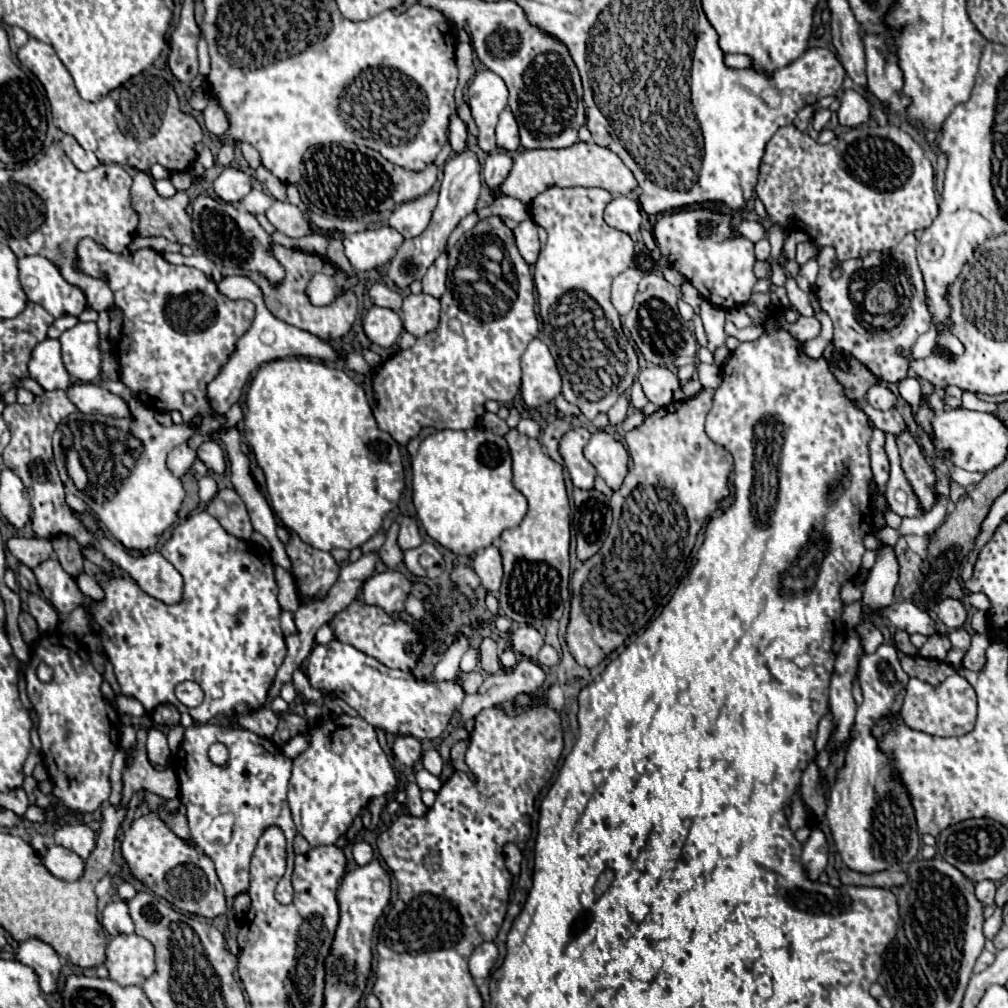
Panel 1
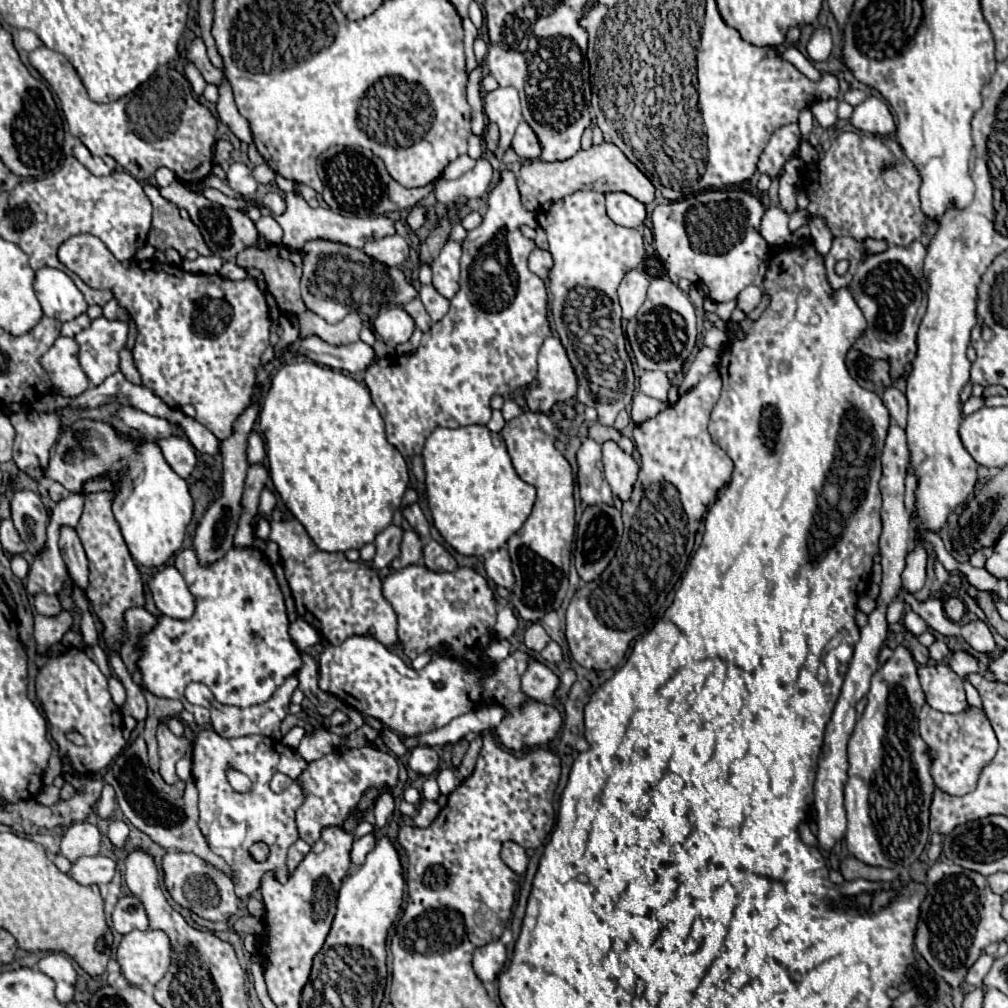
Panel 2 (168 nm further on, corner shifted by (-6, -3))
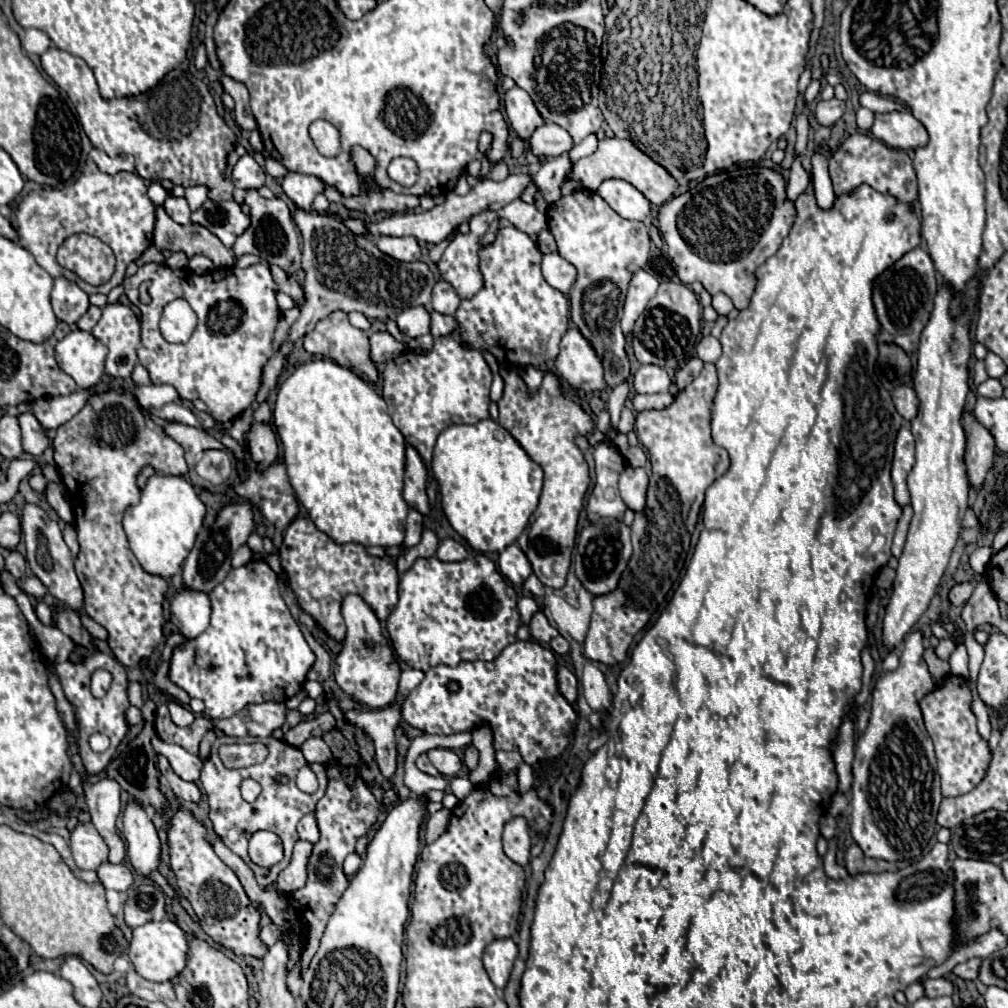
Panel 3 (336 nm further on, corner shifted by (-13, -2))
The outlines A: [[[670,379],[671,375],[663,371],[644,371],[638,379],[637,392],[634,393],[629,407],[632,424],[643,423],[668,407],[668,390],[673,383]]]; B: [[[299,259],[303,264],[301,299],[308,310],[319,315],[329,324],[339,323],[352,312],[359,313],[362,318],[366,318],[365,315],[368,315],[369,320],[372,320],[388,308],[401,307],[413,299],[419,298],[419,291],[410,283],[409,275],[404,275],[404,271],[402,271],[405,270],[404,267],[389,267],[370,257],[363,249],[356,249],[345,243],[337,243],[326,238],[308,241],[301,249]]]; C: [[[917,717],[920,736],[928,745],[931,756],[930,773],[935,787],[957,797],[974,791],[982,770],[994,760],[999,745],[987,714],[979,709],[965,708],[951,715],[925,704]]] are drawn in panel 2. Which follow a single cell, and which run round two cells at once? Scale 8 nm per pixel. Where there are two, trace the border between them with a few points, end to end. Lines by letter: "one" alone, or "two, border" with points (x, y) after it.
A: two, border (637, 392), (641, 391), (667, 403)
B: one
C: one

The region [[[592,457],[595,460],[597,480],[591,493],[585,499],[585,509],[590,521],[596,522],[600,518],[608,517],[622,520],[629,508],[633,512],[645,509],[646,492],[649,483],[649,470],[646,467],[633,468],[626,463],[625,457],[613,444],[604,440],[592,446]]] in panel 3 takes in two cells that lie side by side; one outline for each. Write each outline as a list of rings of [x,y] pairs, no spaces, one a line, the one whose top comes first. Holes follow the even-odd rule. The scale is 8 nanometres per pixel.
[[[604,440],[592,446],[597,480],[585,499],[585,509],[590,521],[608,517],[622,520],[628,509],[621,499],[618,480],[627,463],[625,457],[613,444]]]
[[[626,465],[619,475],[618,488],[621,499],[623,499],[627,508],[635,513],[645,509],[648,477],[647,466],[633,468],[633,466]]]

